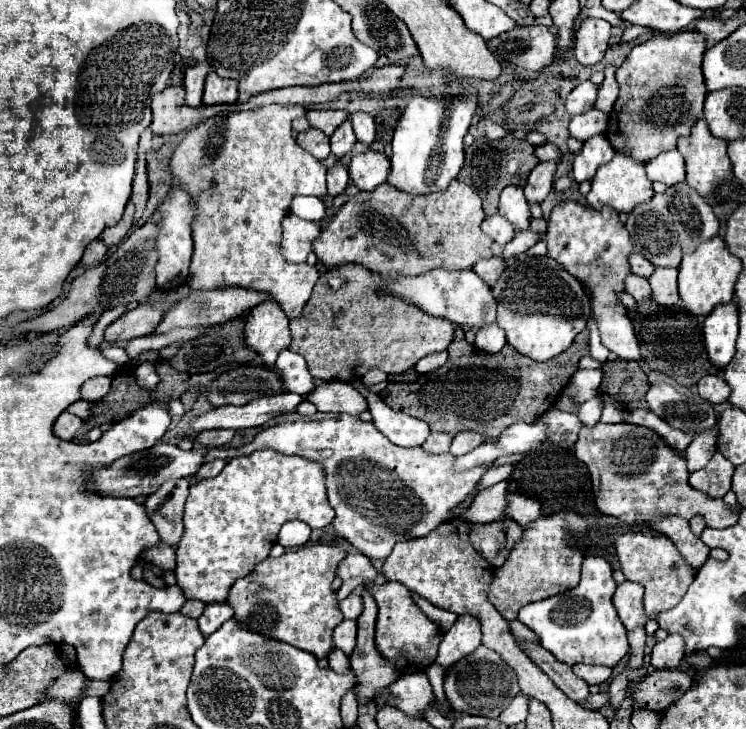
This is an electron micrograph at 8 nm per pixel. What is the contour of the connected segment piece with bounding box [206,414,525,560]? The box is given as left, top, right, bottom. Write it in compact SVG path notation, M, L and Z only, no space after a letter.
M338 414L322 420L280 422L262 430L254 442L240 450L210 448L206 460L228 460L262 448L274 448L282 454L296 454L324 464L328 502L336 512L332 526L338 536L370 560L384 560L396 542L430 534L440 522L452 516L458 504L474 494L488 468L516 464L525 456L525 453L506 455L486 466L456 470L456 456L450 452L428 454L424 448L396 446L370 422L362 422L358 416Z

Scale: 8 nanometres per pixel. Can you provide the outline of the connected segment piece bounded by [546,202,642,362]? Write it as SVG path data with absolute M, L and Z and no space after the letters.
M562 202L552 210L546 230L546 244L548 244L548 256L552 256L556 262L568 268L568 272L572 272L592 290L592 302L594 302L592 316L598 322L602 344L610 352L618 354L618 358L622 360L640 362L642 354L638 348L632 322L626 314L626 308L616 298L616 294L624 290L622 286L624 276L630 274L628 252L632 252L628 230L618 220L618 214L612 212L612 208L594 210L576 202Z

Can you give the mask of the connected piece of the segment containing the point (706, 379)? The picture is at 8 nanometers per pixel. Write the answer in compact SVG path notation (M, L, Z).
M702 376L698 382L698 394L708 402L724 402L730 396L730 388L722 376Z

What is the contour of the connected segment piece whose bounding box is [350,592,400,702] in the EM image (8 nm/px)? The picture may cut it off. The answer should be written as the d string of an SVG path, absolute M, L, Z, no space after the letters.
M362 592L364 612L358 618L358 642L350 656L350 666L358 678L358 702L374 698L374 690L396 682L400 672L376 648L376 602L368 592Z

